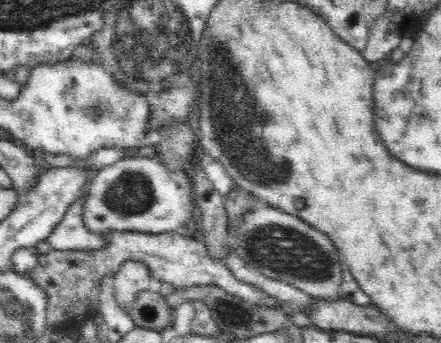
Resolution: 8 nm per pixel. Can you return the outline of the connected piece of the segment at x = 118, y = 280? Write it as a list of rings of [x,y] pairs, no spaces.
[[[128,258],[113,275],[113,281],[116,302],[120,309],[126,310],[139,294],[150,289],[151,269],[148,269],[144,261]]]

